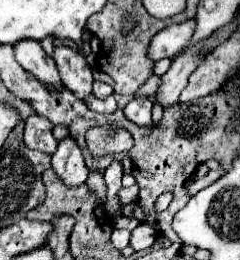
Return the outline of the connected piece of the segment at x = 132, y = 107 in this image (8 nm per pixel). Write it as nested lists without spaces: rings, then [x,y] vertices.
[[[135,97],[129,101],[129,105],[123,109],[123,113],[131,123],[135,123],[139,127],[153,127],[151,109],[153,109],[153,103],[149,103],[149,99]]]

